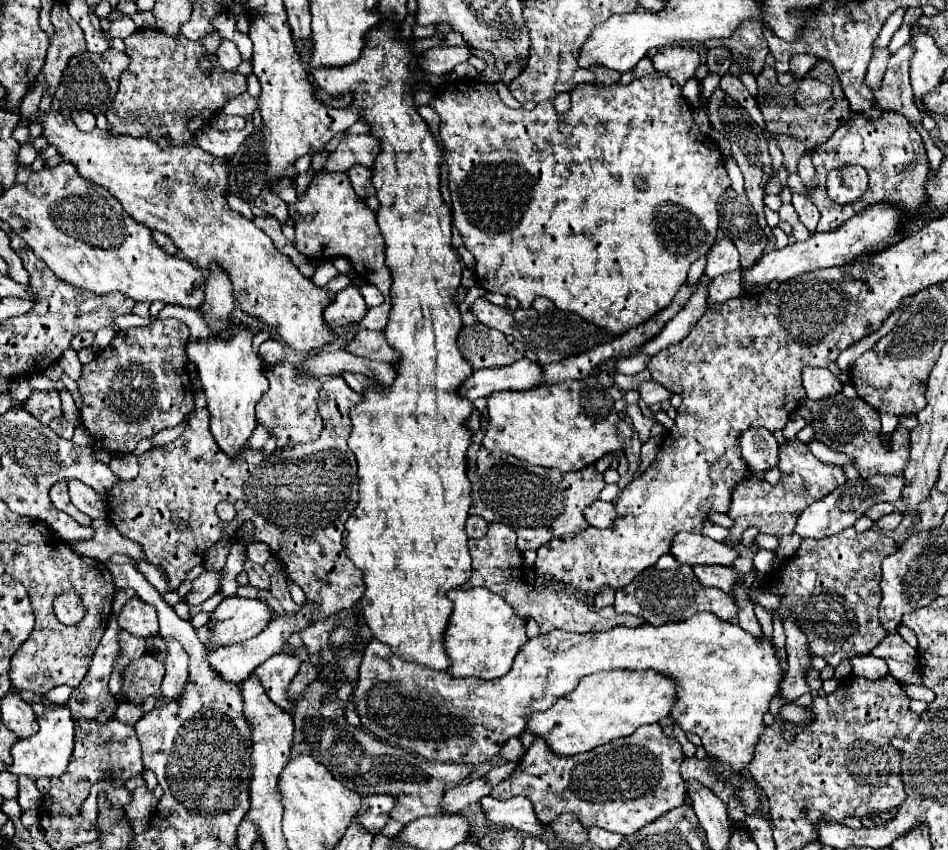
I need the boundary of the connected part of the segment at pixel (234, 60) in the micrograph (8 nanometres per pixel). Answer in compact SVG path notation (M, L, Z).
M221 40L219 48L217 48L217 58L219 58L219 64L223 70L237 70L239 62L241 62L241 54L237 50L237 46L231 42L231 40Z

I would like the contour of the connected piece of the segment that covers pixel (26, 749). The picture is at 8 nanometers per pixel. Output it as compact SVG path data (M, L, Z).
M45 706L43 716L39 718L39 732L31 738L21 738L11 748L13 764L9 766L9 772L13 774L27 774L29 778L37 780L41 776L61 776L67 770L69 758L73 754L75 746L75 720L69 712L69 708L63 706Z

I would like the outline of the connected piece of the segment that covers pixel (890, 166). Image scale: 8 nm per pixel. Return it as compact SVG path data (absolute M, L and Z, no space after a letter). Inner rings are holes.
M883 110L879 118L865 120L865 118L851 118L847 124L837 128L837 132L821 146L817 146L811 152L813 166L817 170L815 174L815 188L807 188L809 200L819 208L821 220L817 224L817 232L831 232L835 228L841 228L847 220L851 220L861 210L875 206L875 204L891 204L893 208L903 212L903 238L911 236L913 232L921 230L925 224L929 224L929 216L923 212L925 204L929 204L929 196L925 190L925 180L929 172L929 160L925 152L925 144L921 134L915 130L915 126L899 112L895 110ZM847 164L859 164L863 166L869 177L867 192L853 204L833 204L825 192L825 172L833 168L841 168Z

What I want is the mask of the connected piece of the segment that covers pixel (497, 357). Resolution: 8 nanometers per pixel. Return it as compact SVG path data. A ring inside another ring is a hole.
M483 324L463 326L457 342L463 356L471 362L473 368L507 366L517 358L523 358L523 354L505 340L503 332L497 332Z

